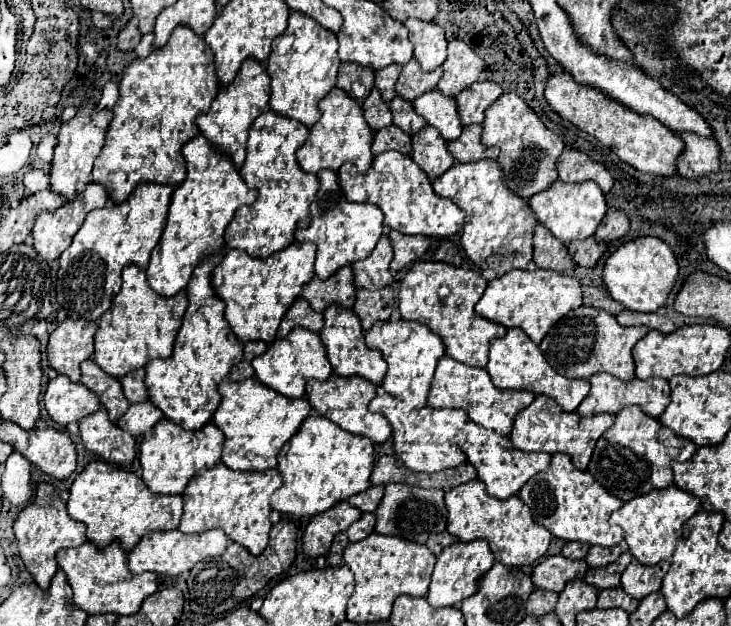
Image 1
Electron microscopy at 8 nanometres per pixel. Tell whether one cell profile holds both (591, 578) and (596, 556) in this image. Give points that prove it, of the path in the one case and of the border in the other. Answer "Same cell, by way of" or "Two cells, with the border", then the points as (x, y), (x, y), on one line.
Two cells, with the border (589, 568), (609, 566), (612, 562), (615, 562), (622, 554), (624, 554), (624, 552), (627, 551)

